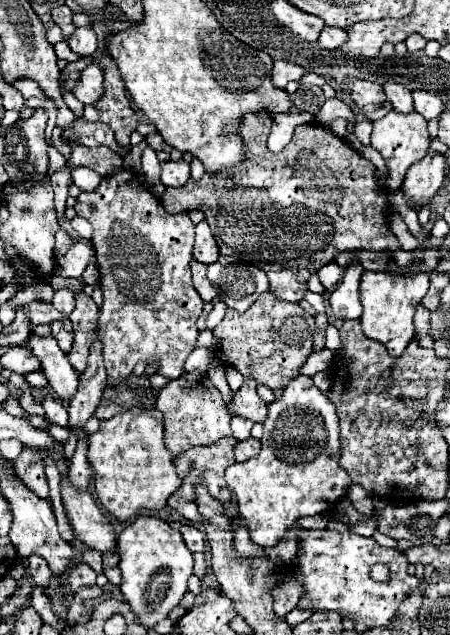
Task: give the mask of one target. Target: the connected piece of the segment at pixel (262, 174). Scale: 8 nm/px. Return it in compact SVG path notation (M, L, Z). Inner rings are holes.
M247 112L241 118L239 136L245 144L245 158L237 166L219 172L205 172L201 180L189 182L177 190L165 190L163 206L169 214L201 210L217 240L219 252L237 256L243 262L253 262L261 270L285 270L293 266L317 272L321 266L333 262L337 252L373 250L387 252L399 248L397 238L387 224L387 190L375 176L375 166L355 152L345 138L331 134L317 124L301 124L295 128L291 142L279 154L269 152L267 136L271 118L267 112Z

